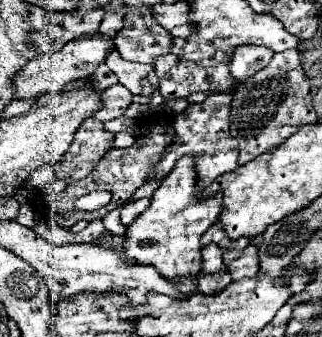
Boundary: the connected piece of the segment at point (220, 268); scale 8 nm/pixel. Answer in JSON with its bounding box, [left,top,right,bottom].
[197,243,231,295]

